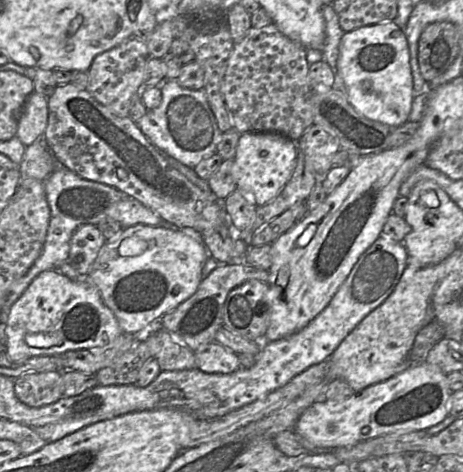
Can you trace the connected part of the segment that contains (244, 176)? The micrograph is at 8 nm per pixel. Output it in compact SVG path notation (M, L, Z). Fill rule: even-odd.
M272 132L240 134L232 175L237 188L248 195L254 204L263 206L274 199L290 180L298 155L296 141Z

